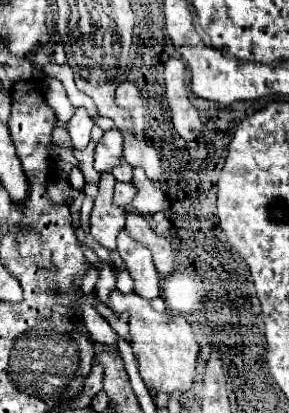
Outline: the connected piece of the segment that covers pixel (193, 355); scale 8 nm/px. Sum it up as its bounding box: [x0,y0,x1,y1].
[110,289,198,393]

